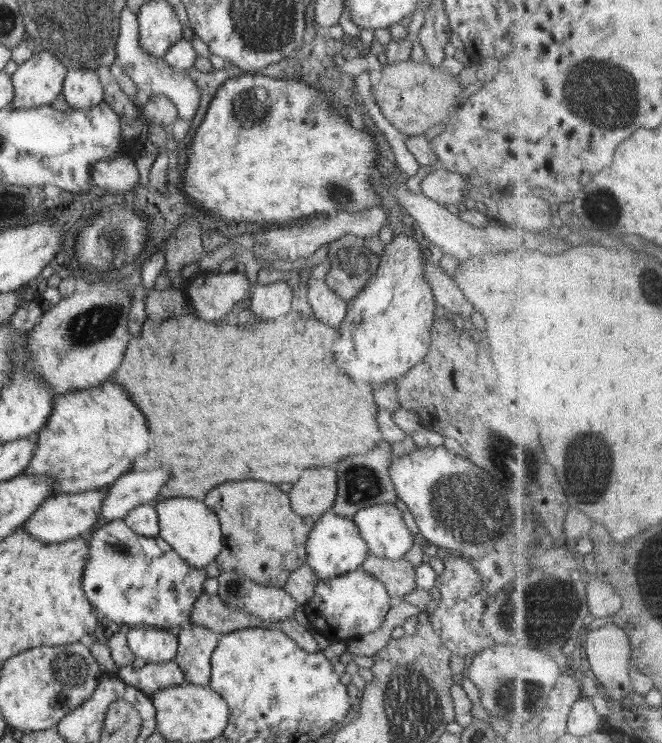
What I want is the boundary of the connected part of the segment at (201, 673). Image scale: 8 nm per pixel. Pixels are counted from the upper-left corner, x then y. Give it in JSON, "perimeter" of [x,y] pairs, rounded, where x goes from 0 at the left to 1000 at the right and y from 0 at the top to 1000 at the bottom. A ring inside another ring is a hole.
{"perimeter":[[[290,837],[273,845],[263,890],[275,900],[282,918],[316,923],[320,876],[331,859],[332,855],[325,849]]]}

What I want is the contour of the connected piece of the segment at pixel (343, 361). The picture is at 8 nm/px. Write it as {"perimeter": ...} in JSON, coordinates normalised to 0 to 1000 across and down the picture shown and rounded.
{"perimeter":[[[612,312],[598,316],[580,332],[571,362],[553,385],[533,402],[524,405],[526,417],[514,436],[514,454],[502,464],[502,471],[511,493],[532,511],[553,511],[574,520],[586,511],[595,513],[609,507],[647,476],[659,406],[653,396],[653,382],[644,380],[639,369],[639,343],[644,339],[625,318],[615,318]]]}

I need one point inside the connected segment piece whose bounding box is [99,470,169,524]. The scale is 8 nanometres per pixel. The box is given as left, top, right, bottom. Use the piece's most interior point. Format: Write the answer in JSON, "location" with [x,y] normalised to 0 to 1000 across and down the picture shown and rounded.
{"location":[201,658]}

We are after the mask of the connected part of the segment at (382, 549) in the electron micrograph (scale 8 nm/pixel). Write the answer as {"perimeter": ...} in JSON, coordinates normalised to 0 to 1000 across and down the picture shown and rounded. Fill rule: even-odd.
{"perimeter":[[[571,678],[541,686],[530,697],[560,747],[604,752],[624,736],[624,723],[607,689],[594,678]]]}

